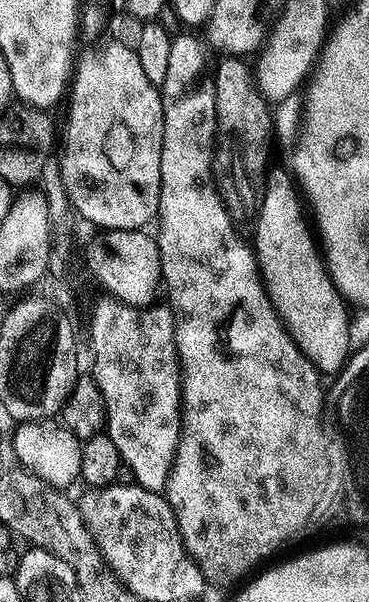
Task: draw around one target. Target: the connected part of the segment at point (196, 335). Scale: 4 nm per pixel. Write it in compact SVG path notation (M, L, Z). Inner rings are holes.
M183 33L172 36L169 47L169 71L165 75L165 83L161 87L163 94L163 142L161 143L161 203L157 226L157 240L159 254L163 264L163 278L171 287L178 312L181 316L177 321L177 344L181 356L181 384L183 399L181 409L182 429L179 450L175 455L175 466L171 470L171 478L167 481L165 496L175 518L179 523L179 530L183 535L183 542L187 552L199 564L204 576L212 582L235 581L238 577L246 578L251 568L258 566L264 559L274 555L277 547L288 544L298 538L303 530L314 521L327 517L330 509L335 505L335 499L340 498L343 490L343 476L346 469L346 457L341 446L332 436L323 432L319 424L319 405L325 398L325 381L313 362L299 349L290 330L287 329L270 294L264 284L263 275L255 250L239 238L235 230L235 221L227 210L224 194L221 192L217 174L213 168L215 164L215 128L217 127L217 107L215 106L215 79L212 70L207 69L208 46L202 40Z

